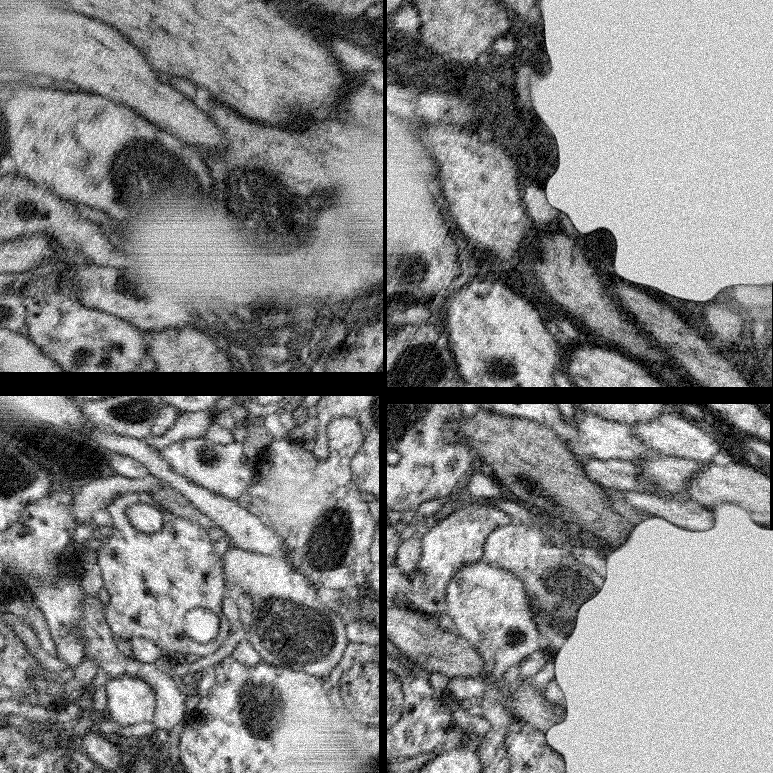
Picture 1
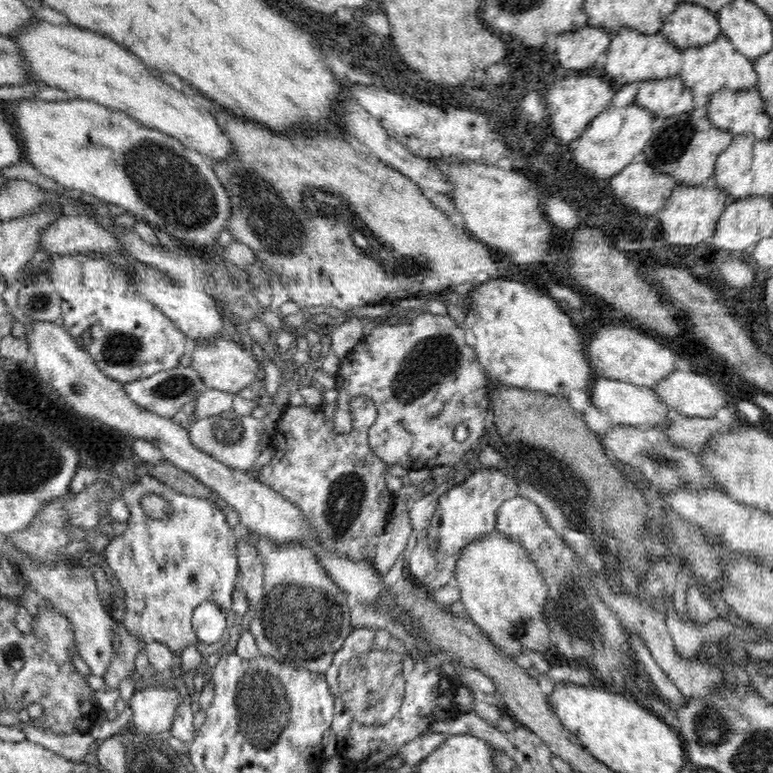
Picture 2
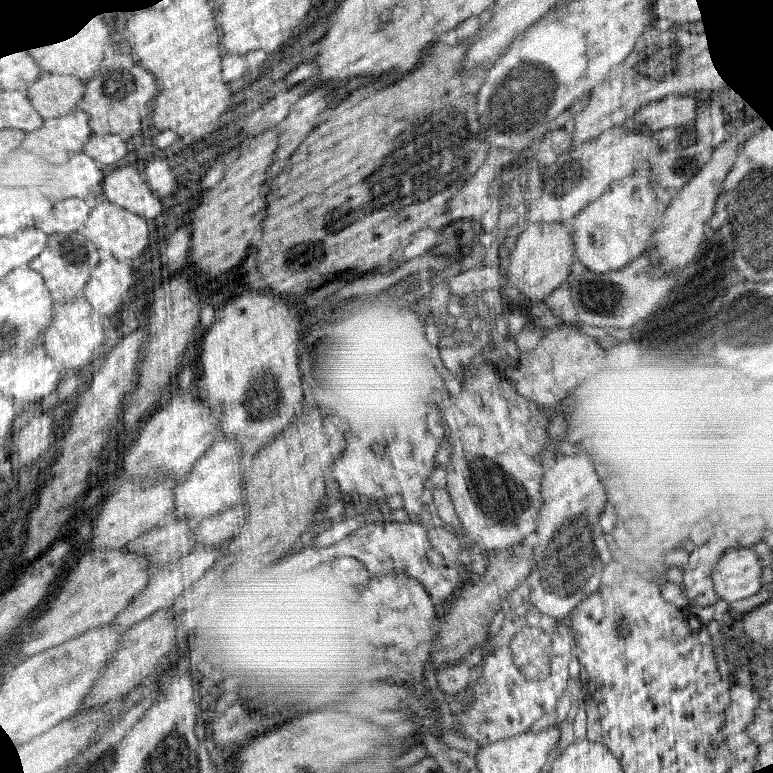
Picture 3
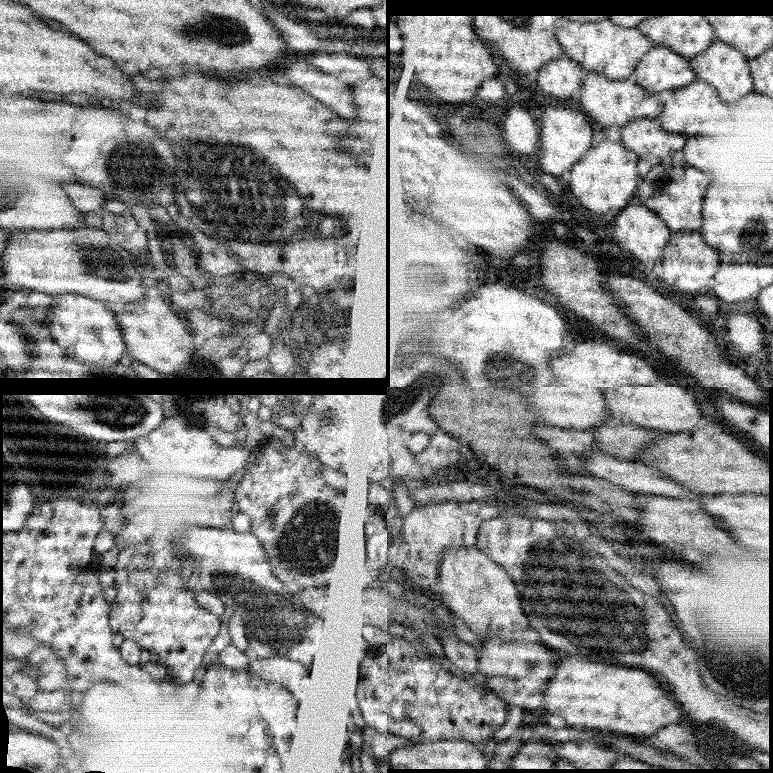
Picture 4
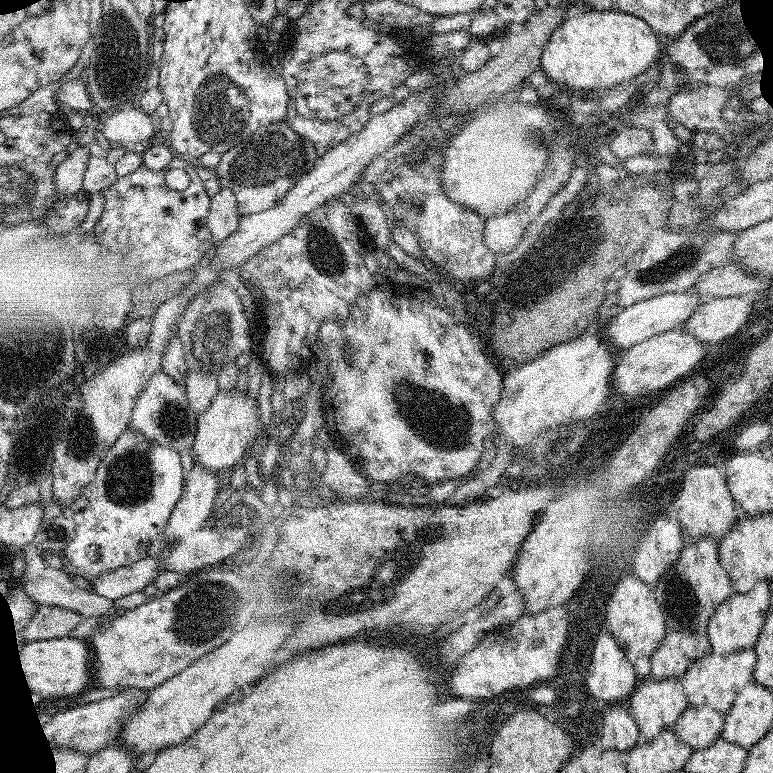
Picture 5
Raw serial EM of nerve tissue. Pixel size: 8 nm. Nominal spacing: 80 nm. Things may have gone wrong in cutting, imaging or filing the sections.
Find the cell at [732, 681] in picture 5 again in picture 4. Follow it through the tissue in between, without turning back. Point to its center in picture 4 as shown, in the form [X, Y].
[696, 110]

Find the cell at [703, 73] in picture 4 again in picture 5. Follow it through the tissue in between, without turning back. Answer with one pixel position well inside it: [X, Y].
[754, 714]

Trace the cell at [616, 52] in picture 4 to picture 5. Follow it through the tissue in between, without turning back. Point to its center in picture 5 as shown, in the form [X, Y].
[647, 761]

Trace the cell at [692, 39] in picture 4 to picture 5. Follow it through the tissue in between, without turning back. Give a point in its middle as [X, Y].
[725, 761]

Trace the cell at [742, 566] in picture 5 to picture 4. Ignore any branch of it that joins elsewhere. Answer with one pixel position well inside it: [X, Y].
[739, 218]

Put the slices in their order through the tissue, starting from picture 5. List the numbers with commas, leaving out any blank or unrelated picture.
5, 2, 1, 3, 4

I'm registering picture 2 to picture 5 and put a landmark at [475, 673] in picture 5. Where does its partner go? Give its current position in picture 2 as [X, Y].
[401, 117]

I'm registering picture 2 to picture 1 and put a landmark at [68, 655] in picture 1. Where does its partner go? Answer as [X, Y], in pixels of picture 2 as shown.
[87, 668]

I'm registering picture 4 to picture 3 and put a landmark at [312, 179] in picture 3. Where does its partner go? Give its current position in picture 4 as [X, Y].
[352, 167]

